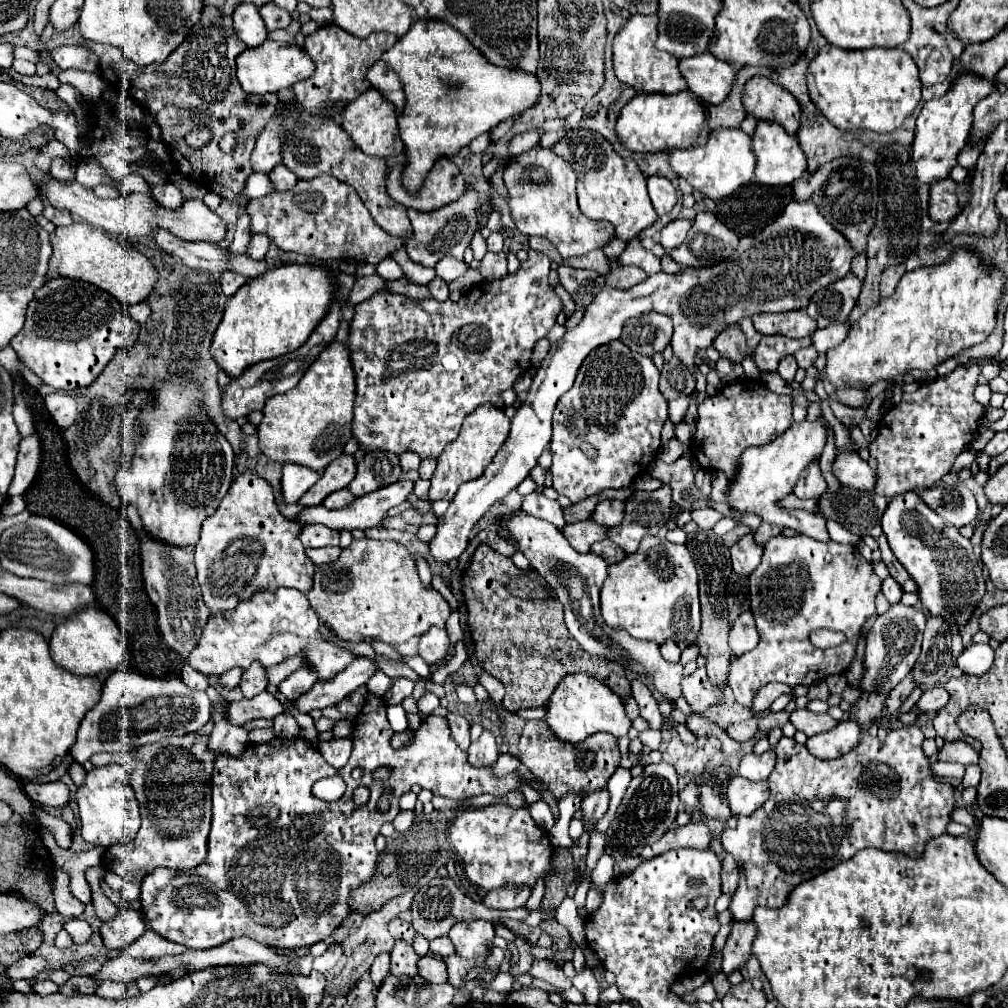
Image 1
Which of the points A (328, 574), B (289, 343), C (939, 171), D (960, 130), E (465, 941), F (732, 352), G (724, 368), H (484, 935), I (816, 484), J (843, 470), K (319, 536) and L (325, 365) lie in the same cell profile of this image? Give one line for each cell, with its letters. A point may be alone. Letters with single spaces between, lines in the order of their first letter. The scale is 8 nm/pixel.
A
B
C D
E H
F
G
I
J
K
L

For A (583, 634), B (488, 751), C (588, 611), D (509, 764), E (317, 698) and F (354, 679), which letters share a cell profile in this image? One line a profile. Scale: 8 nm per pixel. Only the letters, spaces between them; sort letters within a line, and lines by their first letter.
A C
B
D
E F

